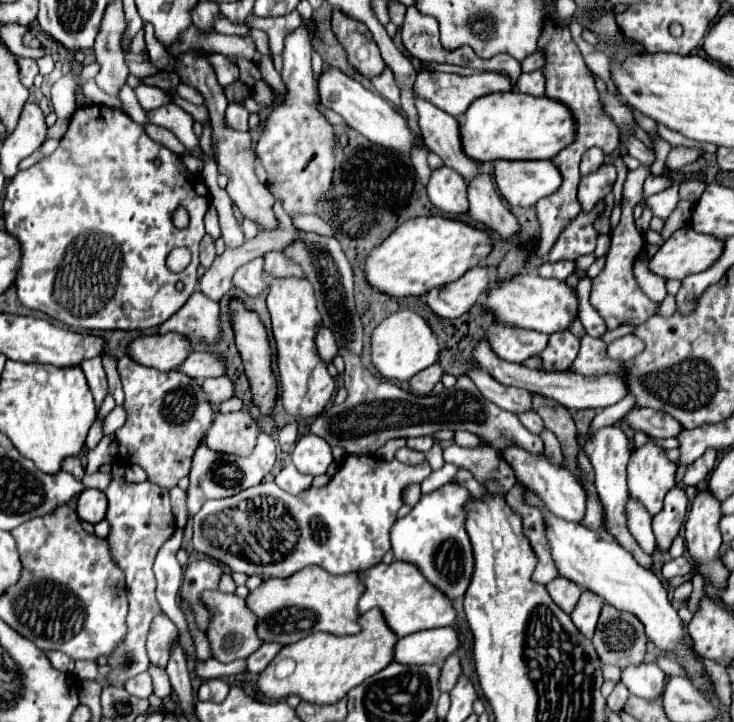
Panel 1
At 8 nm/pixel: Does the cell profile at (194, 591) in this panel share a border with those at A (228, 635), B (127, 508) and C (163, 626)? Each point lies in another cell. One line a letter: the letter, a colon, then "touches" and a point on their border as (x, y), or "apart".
A: touches (207, 607)
B: apart
C: apart

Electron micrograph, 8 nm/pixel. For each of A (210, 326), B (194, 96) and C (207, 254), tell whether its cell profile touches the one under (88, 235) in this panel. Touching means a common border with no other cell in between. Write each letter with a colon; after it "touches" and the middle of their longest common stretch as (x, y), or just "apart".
A: touches (177, 310)
B: apart
C: touches (198, 249)

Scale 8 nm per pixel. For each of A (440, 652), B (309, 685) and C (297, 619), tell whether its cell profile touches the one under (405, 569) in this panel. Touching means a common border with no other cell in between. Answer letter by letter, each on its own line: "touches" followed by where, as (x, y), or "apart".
A: touches (425, 629)
B: touches (384, 619)
C: touches (361, 594)

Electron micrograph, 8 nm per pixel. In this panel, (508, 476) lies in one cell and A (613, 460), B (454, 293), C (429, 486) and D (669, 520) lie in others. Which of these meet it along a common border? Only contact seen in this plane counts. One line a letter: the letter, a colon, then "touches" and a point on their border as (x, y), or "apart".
A: apart
B: apart
C: touches (452, 464)
D: apart

